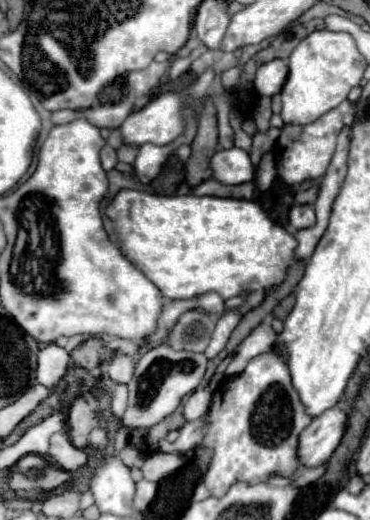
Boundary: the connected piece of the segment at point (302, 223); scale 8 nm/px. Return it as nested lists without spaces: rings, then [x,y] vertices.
[[[295,205],[289,211],[289,227],[295,231],[305,229],[305,227],[313,227],[315,221],[317,219],[315,219],[313,205]]]

